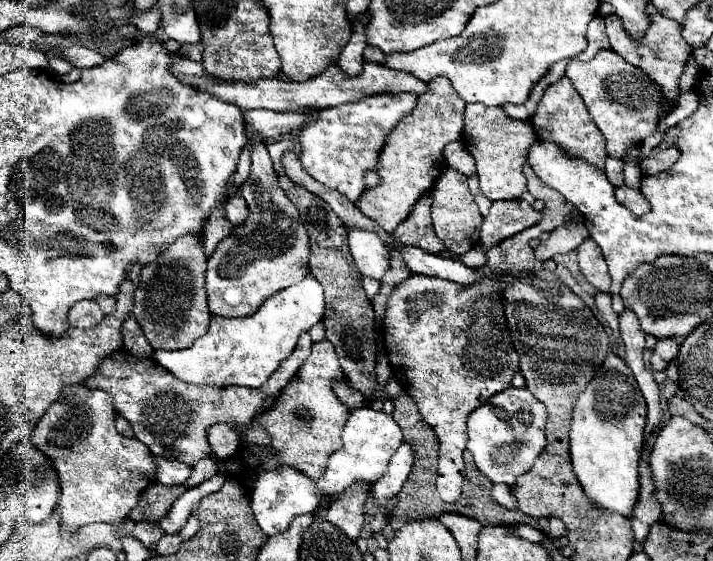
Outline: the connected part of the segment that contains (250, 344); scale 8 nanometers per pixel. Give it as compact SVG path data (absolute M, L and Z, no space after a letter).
M313 274L299 284L277 292L255 314L242 318L212 316L205 336L197 338L187 350L156 350L153 359L173 376L187 384L207 386L263 386L279 364L295 350L299 336L323 320L323 286Z

